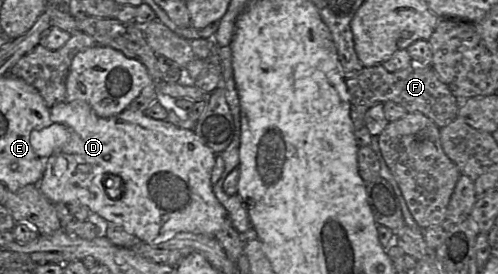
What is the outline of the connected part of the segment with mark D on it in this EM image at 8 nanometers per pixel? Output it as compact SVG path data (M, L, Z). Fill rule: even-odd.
M83 101L61 102L50 109L52 121L62 124L68 130L68 141L61 147L61 152L52 155L47 163L43 177L38 182L38 189L53 204L64 203L66 205L79 202L87 206L91 215L95 215L98 221L104 224L114 223L121 226L127 233L134 235L140 242L157 245L174 237L179 232L191 232L195 234L205 234L215 236L222 228L231 225L227 210L219 202L213 192L211 183L211 172L216 162L216 154L206 146L194 130L177 128L167 120L156 120L147 117L143 112L135 111L130 108L116 116L102 118L96 115L92 108ZM108 174L117 175L122 179L123 191L115 187L113 190L106 189L105 180Z

